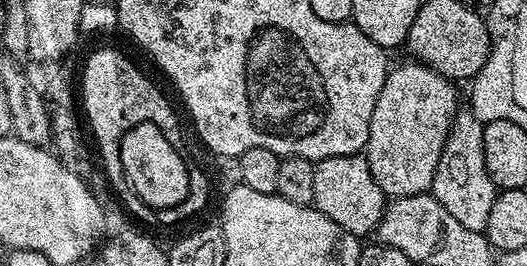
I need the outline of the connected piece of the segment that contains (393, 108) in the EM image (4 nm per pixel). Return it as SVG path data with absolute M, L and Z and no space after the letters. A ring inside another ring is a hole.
M408 63L398 68L396 65L386 76L383 90L379 90L379 102L375 102L375 110L371 113L371 130L363 149L367 166L371 166L371 178L379 182L379 190L383 190L389 198L426 194L432 189L435 170L455 115L453 103L457 100L457 92L453 89L456 88L454 81L440 76L426 64Z

